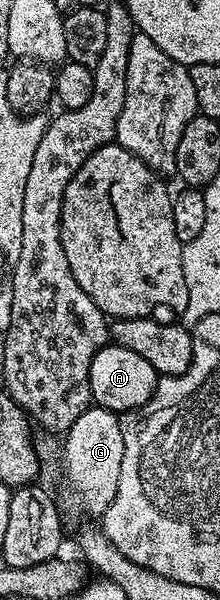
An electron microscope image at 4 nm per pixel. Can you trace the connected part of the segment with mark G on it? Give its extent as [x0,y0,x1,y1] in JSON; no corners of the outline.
[63,405,123,517]

